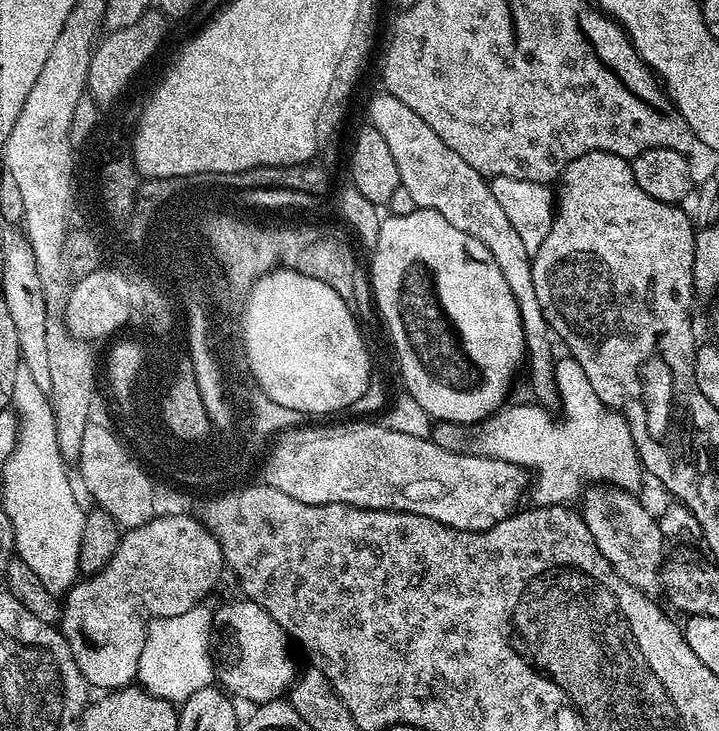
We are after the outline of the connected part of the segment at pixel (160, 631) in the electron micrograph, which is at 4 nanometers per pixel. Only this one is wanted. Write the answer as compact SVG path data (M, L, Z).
M197 606L174 618L153 620L148 625L146 640L142 646L142 658L138 658L136 680L139 687L163 700L183 702L190 694L209 687L214 680L214 629L211 607Z

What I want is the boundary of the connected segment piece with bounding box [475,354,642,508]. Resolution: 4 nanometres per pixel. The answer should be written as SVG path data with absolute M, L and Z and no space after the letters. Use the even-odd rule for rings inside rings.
M564 354L564 355L561 355L559 357L559 359L556 360L556 384L557 384L558 394L560 395L560 404L559 404L558 408L559 408L560 412L564 411L564 417L562 417L561 420L557 422L557 424L556 424L556 420L554 418L556 416L553 415L553 413L551 411L548 411L544 407L541 407L540 404L538 404L536 402L529 402L530 404L516 404L516 405L513 406L513 408L508 408L509 406L504 406L504 407L501 407L499 409L499 411L497 411L495 414L488 417L486 423L483 425L483 428L485 427L484 428L484 433L481 434L480 441L477 442L475 451L477 453L479 453L479 455L481 455L481 456L492 456L496 460L509 460L511 464L517 464L517 466L520 467L520 468L523 468L525 470L530 470L531 475L534 477L534 479L531 481L531 484L530 484L530 500L531 500L531 496L532 496L533 501L531 503L533 505L539 506L541 508L549 508L549 506L551 506L552 504L563 504L565 506L568 506L568 505L571 505L573 502L579 501L581 499L581 496L582 496L582 491L580 492L580 487L583 486L584 480L605 480L603 482L605 485L611 486L612 488L621 488L621 489L624 489L627 492L635 493L637 491L636 487L638 487L639 484L640 484L640 476L642 477L642 465L641 465L641 462L640 462L640 455L638 455L638 453L636 452L636 447L634 446L634 438L630 434L630 426L628 425L628 423L626 423L624 421L623 416L621 416L619 412L613 412L612 409L607 408L607 406L605 406L600 401L600 399L598 398L598 394L594 394L594 386L590 386L590 382L586 378L586 370L582 370L582 366L578 366L578 362L575 360L575 358L573 358L573 356ZM555 424L556 424L556 432L557 432L558 435L560 435L560 437L548 436L548 428L554 427ZM571 439L576 440L576 456L572 456L572 440Z

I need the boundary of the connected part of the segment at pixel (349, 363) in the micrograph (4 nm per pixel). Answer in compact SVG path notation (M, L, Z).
M277 268L267 272L262 277L262 282L256 287L256 293L250 300L250 311L246 322L246 330L251 340L249 341L250 363L256 368L257 377L264 383L264 388L272 391L272 396L280 399L280 404L293 404L296 409L305 408L312 416L324 416L328 411L343 413L352 403L358 401L367 388L370 364L368 364L368 348L364 345L364 336L352 317L350 304L344 301L326 284L316 278L307 277L306 274L298 273L294 269Z

